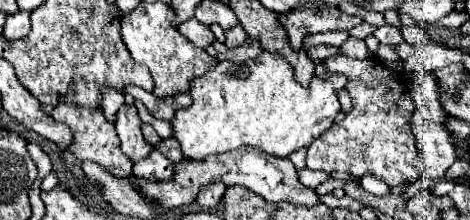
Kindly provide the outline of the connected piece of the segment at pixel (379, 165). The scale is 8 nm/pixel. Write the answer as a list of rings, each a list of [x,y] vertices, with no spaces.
[[[340,54],[328,58],[324,64],[328,72],[344,74],[348,78],[346,90],[352,98],[352,110],[342,122],[334,122],[330,130],[308,146],[306,166],[324,172],[348,172],[358,178],[372,174],[388,186],[414,182],[418,176],[414,166],[418,140],[412,128],[408,128],[408,120],[412,120],[416,104],[406,80],[390,76],[386,66],[372,58],[354,60]]]

